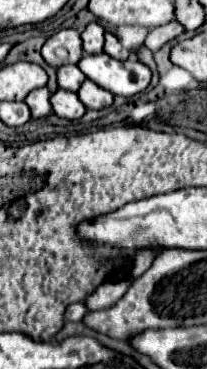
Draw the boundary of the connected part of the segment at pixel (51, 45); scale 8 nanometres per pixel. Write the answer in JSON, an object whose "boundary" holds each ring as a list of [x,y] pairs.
{"boundary":[[[73,28],[59,30],[57,34],[53,34],[51,38],[45,40],[41,54],[43,54],[45,62],[53,68],[61,68],[65,64],[77,64],[83,54],[79,32]]]}

